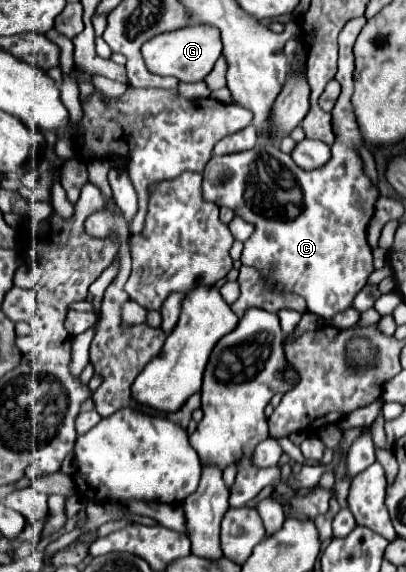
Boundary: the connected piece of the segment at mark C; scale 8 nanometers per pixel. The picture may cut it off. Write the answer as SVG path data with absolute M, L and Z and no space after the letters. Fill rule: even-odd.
M366 17L352 19L338 35L340 59L336 79L342 83L342 93L332 109L332 131L336 135L332 159L322 169L304 171L290 155L266 143L242 153L214 155L204 169L202 183L202 197L206 201L218 207L226 205L254 225L252 237L244 243L242 263L260 269L270 285L304 297L308 309L326 323L334 313L352 305L374 271L366 229L380 193L364 173L358 153L362 135L350 105L354 93L352 47L366 21Z

